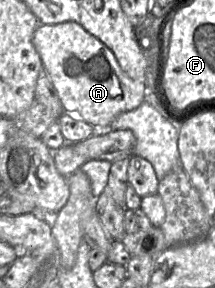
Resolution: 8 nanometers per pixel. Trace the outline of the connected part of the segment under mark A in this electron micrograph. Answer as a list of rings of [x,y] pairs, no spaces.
[[[73,21],[52,25],[39,23],[32,42],[64,111],[93,127],[109,127],[119,114],[132,111],[145,101],[145,83],[130,78],[121,69],[113,52],[80,24]]]

